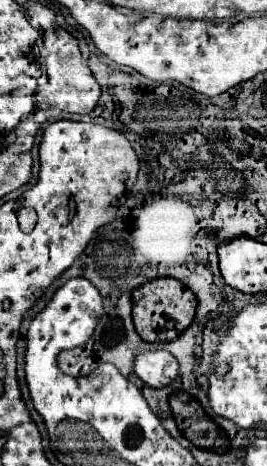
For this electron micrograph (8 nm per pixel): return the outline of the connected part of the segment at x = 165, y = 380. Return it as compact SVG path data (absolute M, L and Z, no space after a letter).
M159 349L159 351L145 351L139 353L133 361L133 373L149 387L165 387L171 385L177 379L179 373L179 363L177 359Z

